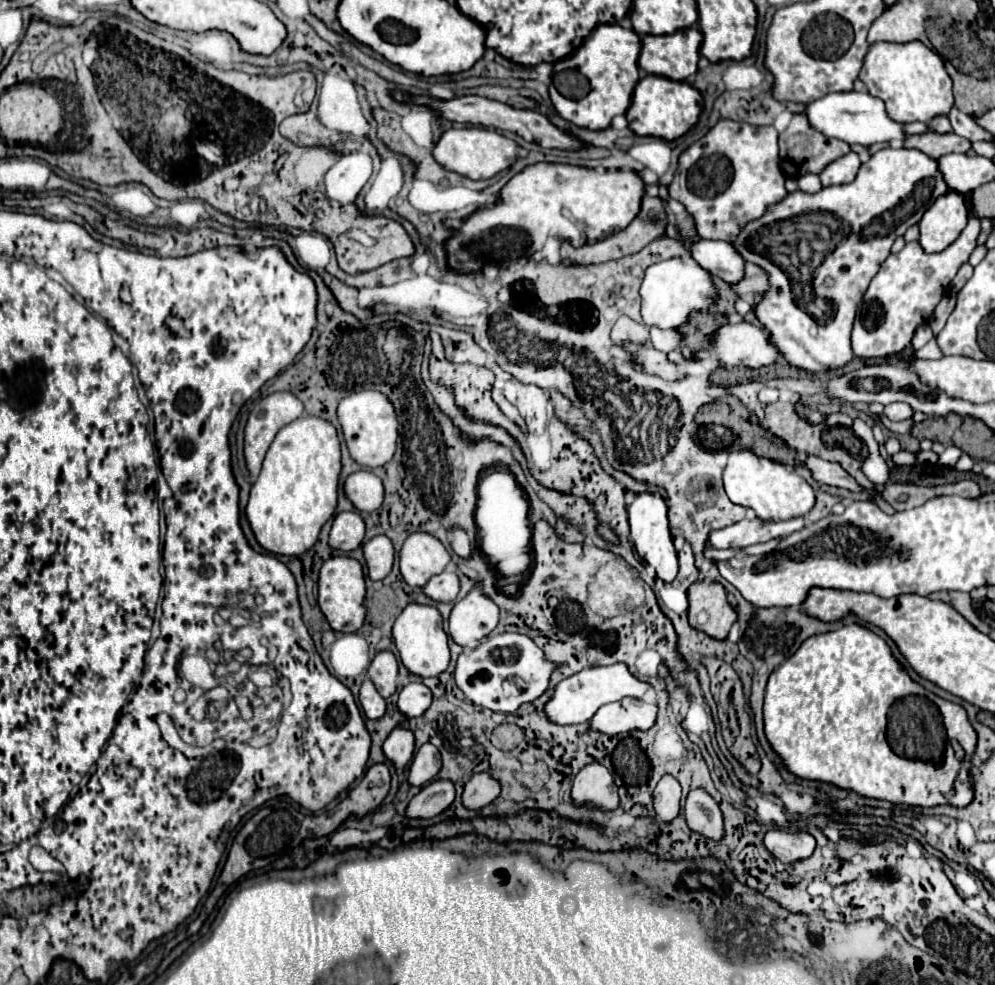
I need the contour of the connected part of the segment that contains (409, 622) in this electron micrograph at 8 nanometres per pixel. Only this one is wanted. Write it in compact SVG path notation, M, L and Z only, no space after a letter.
M409 604L393 626L393 640L401 656L401 664L421 678L439 676L449 666L449 646L447 646L447 634L443 632L443 618L437 612L435 606L421 606L421 604Z

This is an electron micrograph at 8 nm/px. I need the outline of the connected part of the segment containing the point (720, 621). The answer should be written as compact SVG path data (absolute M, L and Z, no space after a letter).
M695 582L687 596L689 624L715 640L725 640L737 620L735 610L727 602L725 588L717 582Z

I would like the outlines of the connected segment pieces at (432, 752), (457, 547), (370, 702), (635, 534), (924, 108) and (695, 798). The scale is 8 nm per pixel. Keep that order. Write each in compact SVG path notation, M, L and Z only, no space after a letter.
M423 744L411 762L409 768L409 784L411 786L425 786L431 782L437 772L441 770L441 754L433 744Z
M453 528L453 530L451 530L451 534L453 534L453 542L451 542L453 550L455 550L459 556L467 558L467 556L471 554L471 548L469 548L469 538L467 538L467 534L465 534L463 530L459 530L459 528Z
M365 680L365 682L363 682L358 699L364 715L367 716L369 720L379 720L379 718L385 714L385 710L387 710L385 700L381 698L381 694L377 692L377 688L373 686L371 680Z
M639 494L629 506L629 524L631 524L631 540L635 544L637 556L655 568L655 574L659 580L673 582L677 576L679 564L677 564L677 552L673 548L673 538L669 532L665 500L655 494Z
M919 40L905 44L895 42L871 44L863 60L859 80L867 86L867 92L871 96L877 96L885 102L889 118L897 120L899 124L915 120L929 122L939 114L949 114L953 106L951 78L941 58Z
M701 788L691 790L683 812L685 812L687 826L693 832L697 832L709 840L715 840L715 842L719 842L725 836L721 810L719 810L717 802L705 790L701 790Z

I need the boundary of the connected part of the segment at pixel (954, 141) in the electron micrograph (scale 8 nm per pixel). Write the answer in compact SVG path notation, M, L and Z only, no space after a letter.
M933 132L909 136L909 140L905 140L903 146L915 148L933 160L937 160L949 152L967 152L971 148L967 138L961 138L957 134L933 134Z

